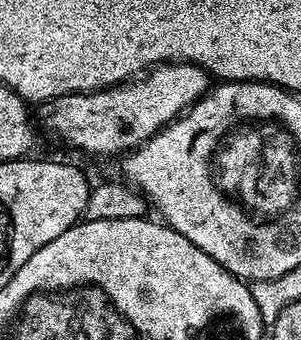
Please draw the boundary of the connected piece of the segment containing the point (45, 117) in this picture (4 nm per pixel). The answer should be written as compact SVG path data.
M162 63L116 87L55 97L36 108L35 119L40 130L42 127L47 134L77 151L120 156L142 147L168 123L184 115L203 98L210 86L209 72L194 63Z

